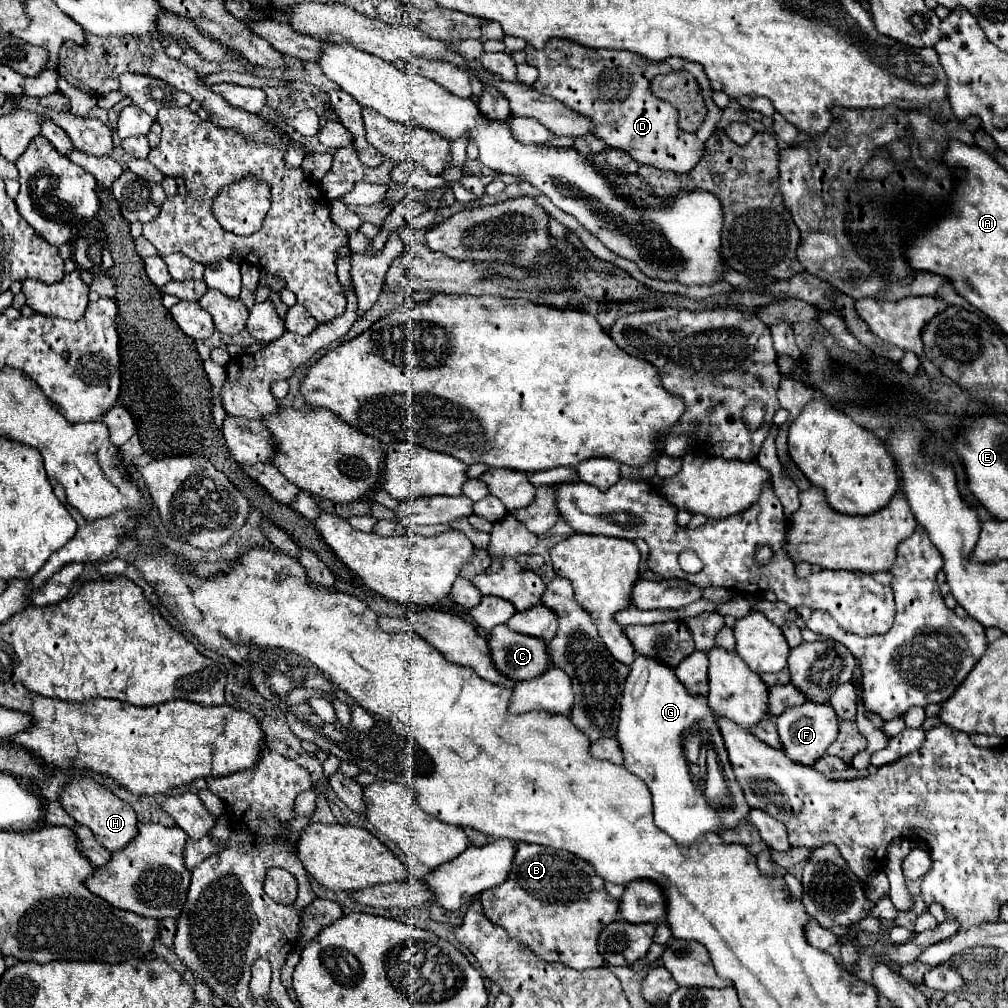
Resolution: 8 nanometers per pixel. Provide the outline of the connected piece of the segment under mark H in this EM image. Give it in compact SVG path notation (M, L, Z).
M74 778L72 782L68 782L68 786L60 792L60 802L64 804L66 812L78 824L88 826L94 832L96 840L112 854L128 846L138 834L138 816L134 808L122 798L118 798L114 792L104 788L102 784L94 782L92 778Z

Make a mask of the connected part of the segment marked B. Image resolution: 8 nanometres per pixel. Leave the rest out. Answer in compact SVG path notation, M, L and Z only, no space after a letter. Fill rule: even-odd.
M520 842L514 856L514 868L508 880L496 888L482 892L480 902L484 906L486 918L492 924L502 926L518 946L528 948L536 958L544 962L562 962L574 970L606 966L606 960L602 960L598 952L598 936L604 926L618 918L620 902L606 892L604 880L596 874L590 862L568 854L566 850Z

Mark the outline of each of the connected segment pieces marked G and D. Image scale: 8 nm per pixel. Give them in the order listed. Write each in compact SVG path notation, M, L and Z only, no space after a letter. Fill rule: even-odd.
M644 654L634 658L622 692L616 740L620 742L624 756L622 766L642 778L652 792L654 824L672 836L682 848L690 848L698 838L710 832L718 834L722 828L736 828L748 818L750 806L744 800L740 782L734 778L716 716L710 710L706 696L690 694L674 676L674 668L666 662L652 660ZM692 748L698 748L698 758ZM710 748L718 754L718 762L732 794L732 806L722 810L722 814L704 798L706 750Z
M552 38L542 50L526 46L526 62L536 66L540 72L538 80L534 82L534 90L564 102L584 116L590 116L596 126L594 134L608 146L622 148L630 152L634 160L660 170L678 174L690 172L706 154L706 140L722 118L722 110L712 100L714 90L710 80L700 64L694 64L694 76L704 88L708 116L704 120L704 128L698 132L684 132L678 126L678 110L670 102L660 100L650 88L650 80L654 76L674 72L670 66L666 66L666 60L650 62L644 56L626 50L592 50L570 40Z

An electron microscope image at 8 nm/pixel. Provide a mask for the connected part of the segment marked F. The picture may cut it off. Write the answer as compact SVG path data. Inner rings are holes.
M806 702L802 706L786 708L786 712L782 712L776 720L776 728L780 734L780 742L784 746L784 752L792 762L804 764L804 766L814 766L814 762L838 738L838 724L840 724L840 718L836 716L834 708L830 708L830 704L818 704L818 702Z

